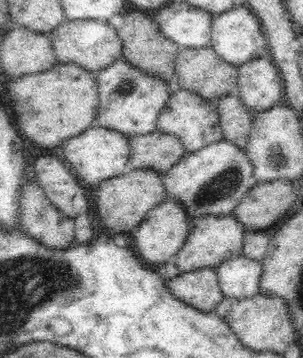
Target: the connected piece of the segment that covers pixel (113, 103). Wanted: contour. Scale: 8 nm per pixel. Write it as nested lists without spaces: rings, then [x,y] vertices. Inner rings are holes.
[[[123,56],[114,60],[110,66],[98,70],[96,79],[100,104],[93,126],[103,126],[132,136],[157,130],[156,119],[161,108],[164,108],[174,88],[177,88],[175,83],[167,82],[153,74],[146,74],[130,64]]]

